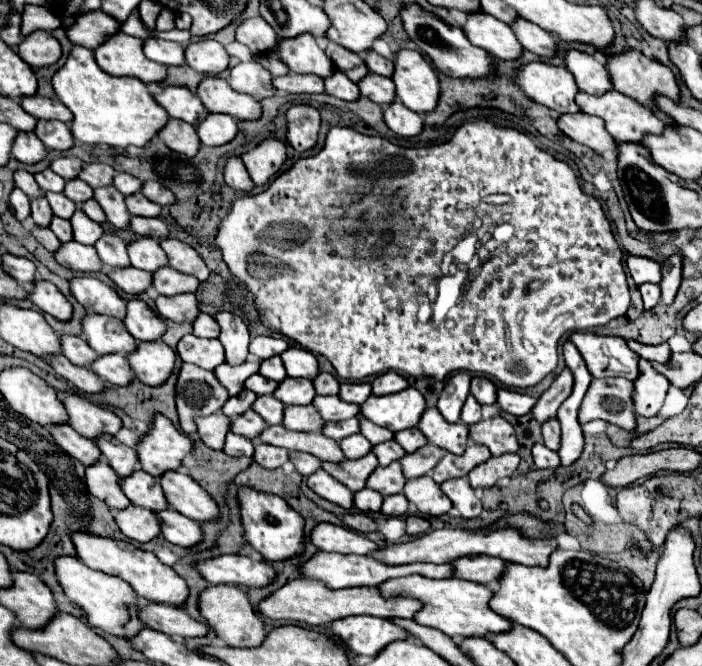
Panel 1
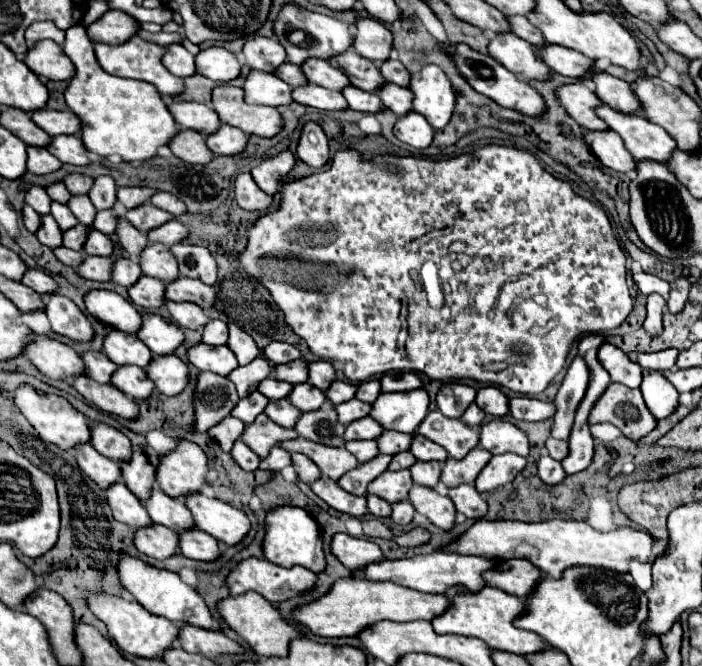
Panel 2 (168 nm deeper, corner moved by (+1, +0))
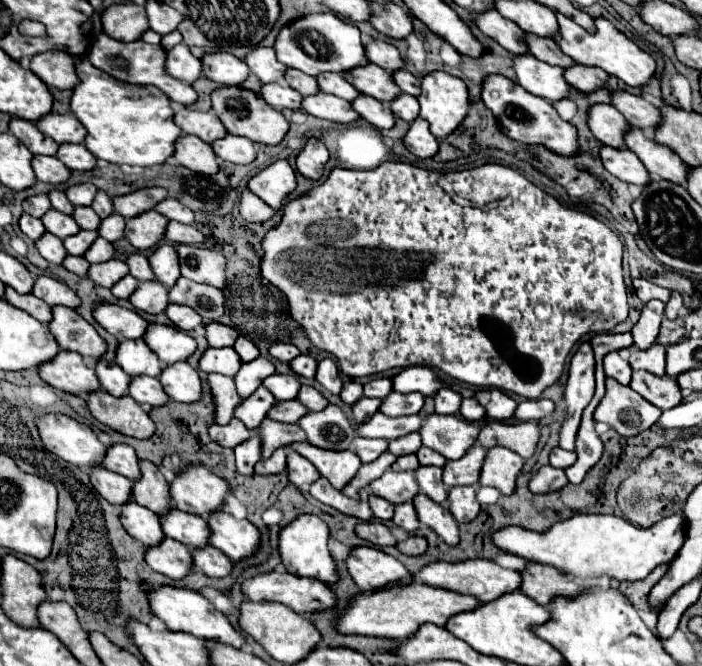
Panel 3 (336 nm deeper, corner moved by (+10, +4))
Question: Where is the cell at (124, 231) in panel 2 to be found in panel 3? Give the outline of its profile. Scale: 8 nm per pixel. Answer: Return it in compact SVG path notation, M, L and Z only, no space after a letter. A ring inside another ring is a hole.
M132 254L128 258L128 266L130 266L130 274L140 280L140 282L146 282L146 280L156 280L150 264L148 264L148 258L142 256L142 254Z

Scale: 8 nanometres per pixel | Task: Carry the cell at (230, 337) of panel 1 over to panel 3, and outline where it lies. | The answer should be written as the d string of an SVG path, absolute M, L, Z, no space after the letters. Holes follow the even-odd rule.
M238 336L236 344L234 344L234 350L238 352L238 356L242 358L242 362L250 362L250 360L256 360L260 356L258 348L254 346L254 342L246 340L244 336Z

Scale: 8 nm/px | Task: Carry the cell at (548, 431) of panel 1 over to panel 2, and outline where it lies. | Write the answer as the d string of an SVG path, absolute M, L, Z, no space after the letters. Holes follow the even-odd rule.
M549 438L545 446L547 446L547 450L549 450L549 456L555 458L555 460L563 460L563 458L567 456L567 442L565 442L565 440Z

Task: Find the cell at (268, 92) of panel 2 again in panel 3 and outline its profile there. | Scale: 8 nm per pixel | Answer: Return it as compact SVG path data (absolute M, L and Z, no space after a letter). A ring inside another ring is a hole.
M264 84L260 96L276 110L302 110L302 96L288 84Z

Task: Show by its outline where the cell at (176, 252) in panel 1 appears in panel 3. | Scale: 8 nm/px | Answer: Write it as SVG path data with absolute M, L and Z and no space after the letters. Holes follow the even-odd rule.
M176 246L180 256L182 276L194 282L210 284L216 288L226 286L226 258L224 254L208 248L194 246Z

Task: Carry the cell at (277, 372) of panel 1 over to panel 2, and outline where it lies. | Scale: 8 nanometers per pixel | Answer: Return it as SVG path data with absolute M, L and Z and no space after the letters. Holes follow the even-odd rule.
M295 360L291 364L277 364L277 366L273 366L273 374L277 380L289 382L289 384L307 382L307 362Z

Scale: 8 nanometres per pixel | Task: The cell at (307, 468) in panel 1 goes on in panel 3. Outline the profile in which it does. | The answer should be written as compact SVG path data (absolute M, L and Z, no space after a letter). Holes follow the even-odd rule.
M288 452L288 480L296 488L306 488L314 484L320 478L320 472L314 468L312 462L308 462L304 456L298 456L298 452Z

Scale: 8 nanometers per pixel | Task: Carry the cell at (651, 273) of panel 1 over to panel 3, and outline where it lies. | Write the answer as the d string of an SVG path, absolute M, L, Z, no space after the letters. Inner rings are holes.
M638 278L638 280L632 280L632 286L634 286L634 292L636 292L636 296L646 304L646 302L650 302L650 300L662 300L662 302L668 302L670 300L670 290L666 290L666 288L660 288L660 286L656 286L656 284L650 284L648 280L642 280L642 278Z

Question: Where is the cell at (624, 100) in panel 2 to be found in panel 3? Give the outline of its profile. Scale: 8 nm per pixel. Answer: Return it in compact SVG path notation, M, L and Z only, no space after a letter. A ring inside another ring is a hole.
M616 90L612 92L612 104L624 114L628 124L634 128L646 130L646 128L658 128L662 124L660 110L636 94Z

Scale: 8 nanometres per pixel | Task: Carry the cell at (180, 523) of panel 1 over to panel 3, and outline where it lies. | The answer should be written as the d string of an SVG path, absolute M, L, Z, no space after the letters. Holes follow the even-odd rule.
M206 546L198 552L194 550L194 568L210 578L226 578L232 572L234 562L222 552L218 552L214 546Z

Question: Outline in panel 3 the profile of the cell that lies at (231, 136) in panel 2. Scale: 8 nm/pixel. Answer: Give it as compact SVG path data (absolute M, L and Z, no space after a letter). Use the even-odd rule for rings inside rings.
M228 134L226 138L216 140L212 144L212 148L214 148L218 158L222 158L226 162L232 162L232 164L250 164L250 162L256 160L254 142L250 142L246 138L240 138L240 136Z

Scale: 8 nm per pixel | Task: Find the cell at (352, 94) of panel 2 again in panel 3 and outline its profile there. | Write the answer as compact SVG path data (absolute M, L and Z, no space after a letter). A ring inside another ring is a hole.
M360 94L360 96L352 102L352 106L354 106L354 110L356 110L364 120L368 120L370 124L374 124L378 130L388 130L388 128L392 128L394 122L396 122L396 116L394 116L394 112L390 112L388 104L382 104L382 102L378 102L378 100L370 98L370 96Z

